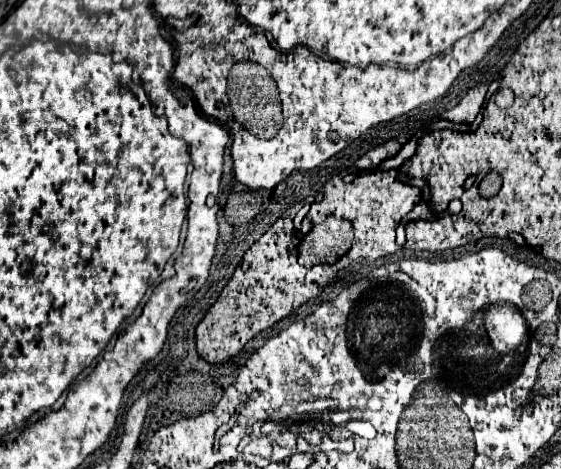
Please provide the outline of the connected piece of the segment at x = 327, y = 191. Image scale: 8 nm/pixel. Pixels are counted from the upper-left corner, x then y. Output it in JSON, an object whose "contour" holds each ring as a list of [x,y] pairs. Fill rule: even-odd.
{"contour":[[[364,171],[352,183],[348,183],[349,196],[336,196],[337,191],[331,184],[326,184],[322,188],[330,215],[348,219],[352,223],[352,227],[362,227],[362,231],[354,231],[354,241],[350,247],[350,251],[354,255],[360,253],[360,263],[364,261],[364,255],[368,255],[368,253],[370,255],[384,255],[384,253],[392,255],[394,253],[394,243],[396,243],[394,231],[400,225],[398,221],[402,221],[404,215],[408,215],[413,209],[412,185],[402,183],[397,179],[400,171],[388,171],[388,173],[386,173],[386,179],[380,179],[380,175]],[[396,191],[398,191],[398,199],[390,199],[390,197],[396,197]]]}

